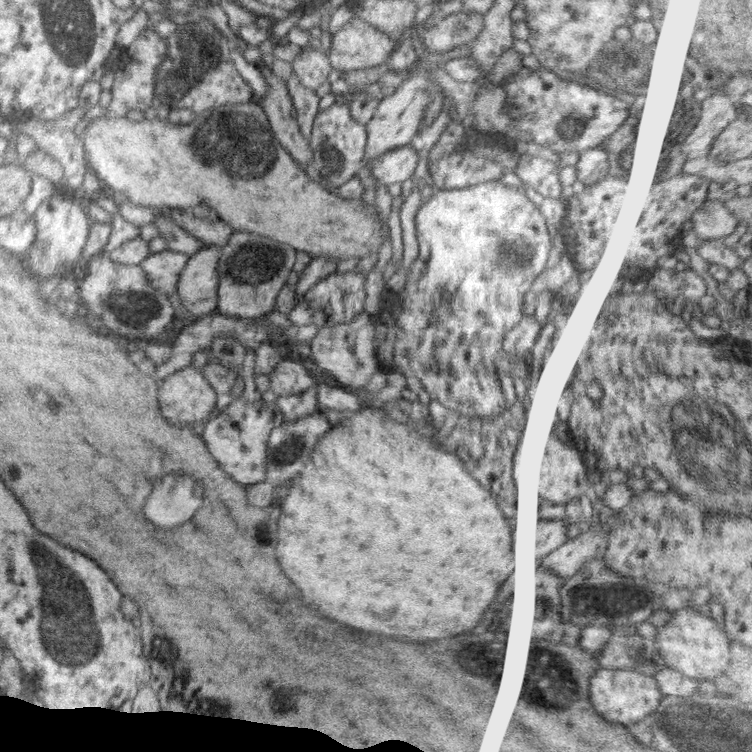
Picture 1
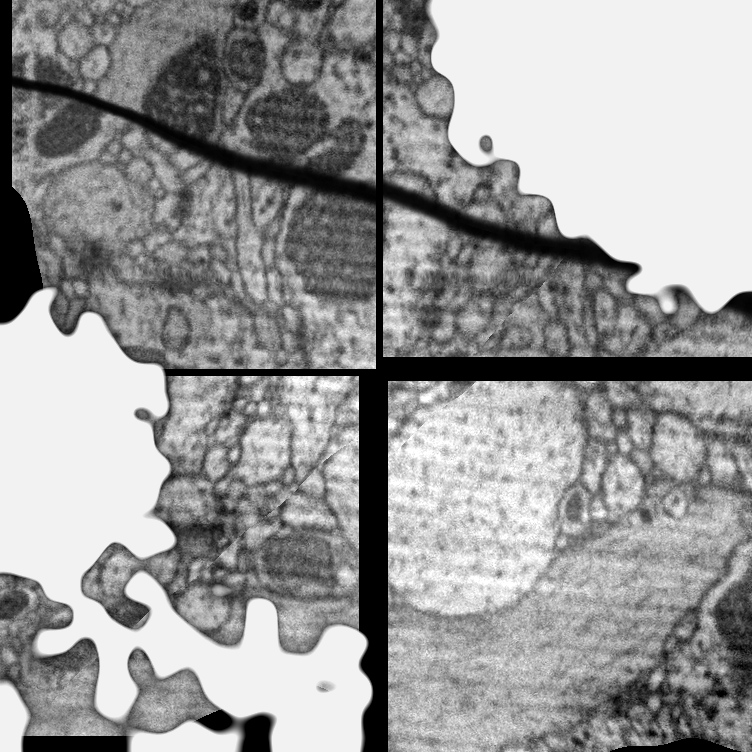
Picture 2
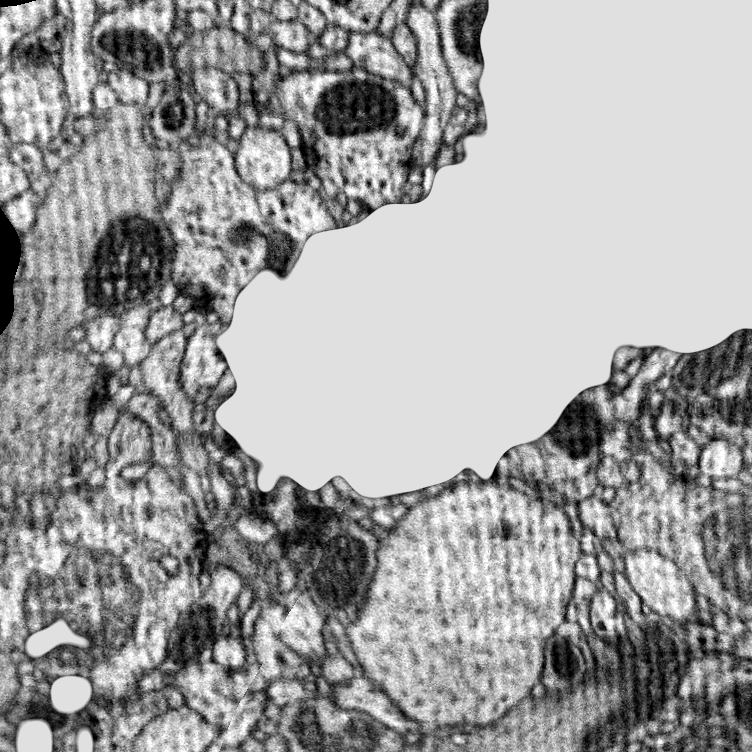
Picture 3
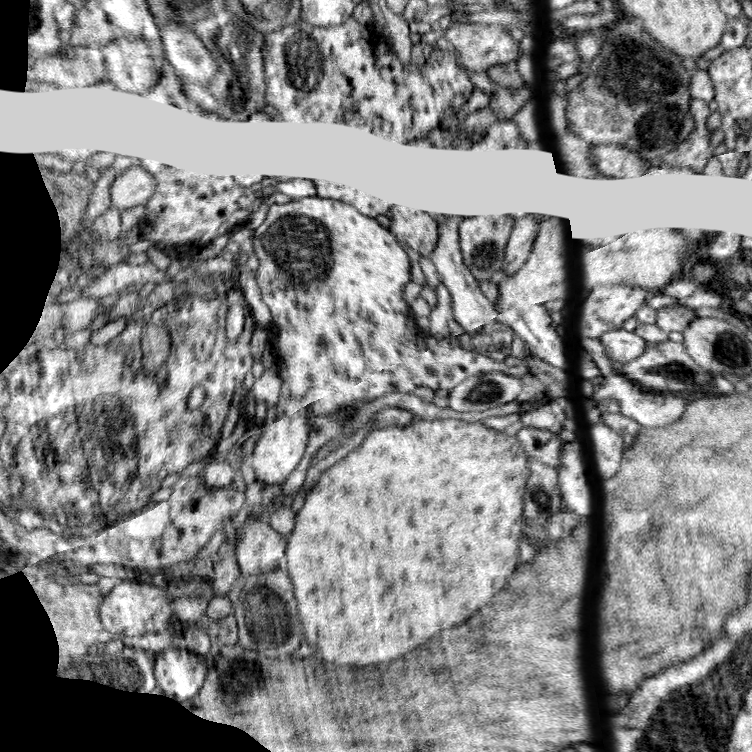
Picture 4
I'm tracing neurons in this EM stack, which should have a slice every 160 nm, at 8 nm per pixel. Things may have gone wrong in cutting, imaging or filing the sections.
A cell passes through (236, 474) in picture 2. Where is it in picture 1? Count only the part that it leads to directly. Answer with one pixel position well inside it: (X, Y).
(555, 473)

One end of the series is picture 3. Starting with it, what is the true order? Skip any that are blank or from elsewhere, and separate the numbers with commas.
3, 2, 4, 1

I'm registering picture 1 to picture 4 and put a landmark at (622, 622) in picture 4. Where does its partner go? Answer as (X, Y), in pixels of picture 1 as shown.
(129, 535)

